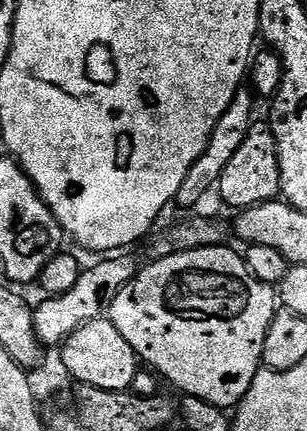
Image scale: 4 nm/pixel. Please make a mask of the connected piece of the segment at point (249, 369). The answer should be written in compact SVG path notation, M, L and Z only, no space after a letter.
M231 245L215 246L214 248L198 248L194 252L178 252L174 256L166 256L149 261L136 275L135 280L126 284L118 292L110 307L110 317L114 328L126 336L126 344L134 348L137 358L145 367L151 368L165 383L177 386L181 395L206 400L210 404L221 408L235 408L240 405L241 400L250 392L250 384L254 384L254 376L262 368L264 360L264 345L266 344L266 332L270 332L270 324L274 320L278 309L278 294L273 287L268 286L262 280L258 280L248 270L243 257L231 250Z

